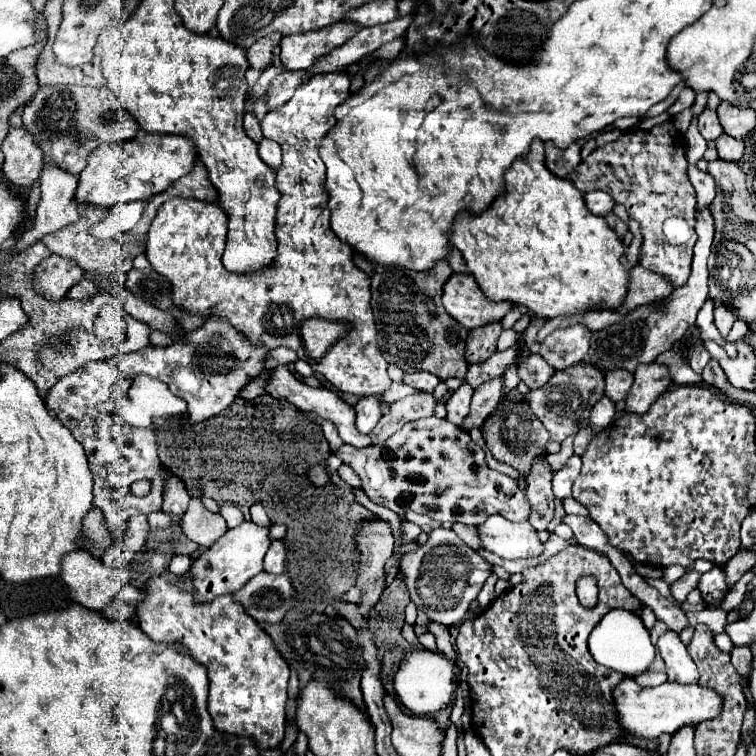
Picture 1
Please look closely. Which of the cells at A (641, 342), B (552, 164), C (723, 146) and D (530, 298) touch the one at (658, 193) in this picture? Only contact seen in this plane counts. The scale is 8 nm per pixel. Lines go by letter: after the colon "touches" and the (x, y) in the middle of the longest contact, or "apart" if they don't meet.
A: touches (692, 249)
B: touches (574, 169)
C: apart
D: touches (575, 186)

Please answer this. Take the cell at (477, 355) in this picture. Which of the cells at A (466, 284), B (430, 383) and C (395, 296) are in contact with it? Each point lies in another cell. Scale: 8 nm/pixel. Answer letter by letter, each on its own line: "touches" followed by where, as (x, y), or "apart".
A: touches (484, 325)
B: apart
C: touches (464, 349)

